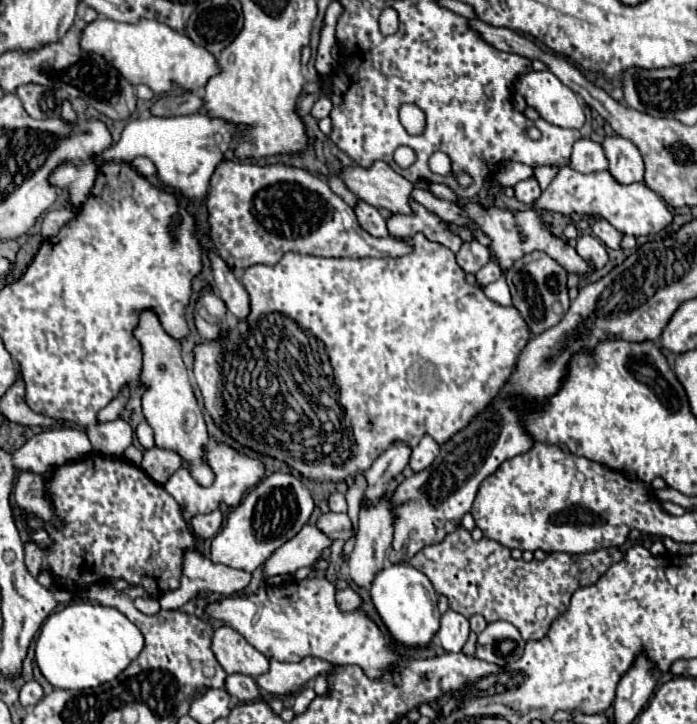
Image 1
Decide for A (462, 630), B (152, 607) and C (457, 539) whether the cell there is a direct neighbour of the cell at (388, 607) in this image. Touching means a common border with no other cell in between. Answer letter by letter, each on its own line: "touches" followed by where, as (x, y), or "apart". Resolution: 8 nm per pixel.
A: touches (439, 626)
B: apart
C: touches (425, 576)

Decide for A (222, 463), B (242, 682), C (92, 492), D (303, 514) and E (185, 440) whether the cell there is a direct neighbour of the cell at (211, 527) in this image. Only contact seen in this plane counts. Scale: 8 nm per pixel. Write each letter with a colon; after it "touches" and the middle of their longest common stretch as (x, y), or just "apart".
A: touches (202, 513)
B: apart
C: touches (193, 531)
D: touches (219, 529)
E: apart

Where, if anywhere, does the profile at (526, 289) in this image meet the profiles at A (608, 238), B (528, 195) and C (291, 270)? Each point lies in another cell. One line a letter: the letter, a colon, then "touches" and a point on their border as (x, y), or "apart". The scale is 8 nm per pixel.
A: apart
B: apart
C: touches (523, 320)

